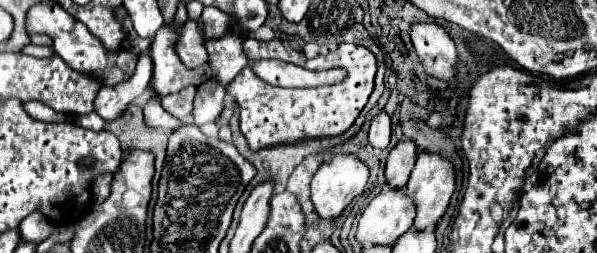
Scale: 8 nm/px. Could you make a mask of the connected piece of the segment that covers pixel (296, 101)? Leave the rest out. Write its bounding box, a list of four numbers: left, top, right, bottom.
[226,37,378,149]

